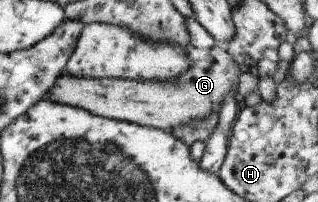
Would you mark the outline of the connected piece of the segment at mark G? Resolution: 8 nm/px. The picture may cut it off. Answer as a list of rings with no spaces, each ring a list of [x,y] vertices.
[[[215,44],[205,59],[192,61],[191,67],[185,73],[171,81],[75,79],[63,74],[55,87],[47,93],[46,99],[108,119],[170,131],[173,127],[183,127],[185,123],[195,123],[207,119],[209,115],[219,114],[221,103],[227,97],[239,100],[238,74],[237,63],[224,51],[222,45]]]

